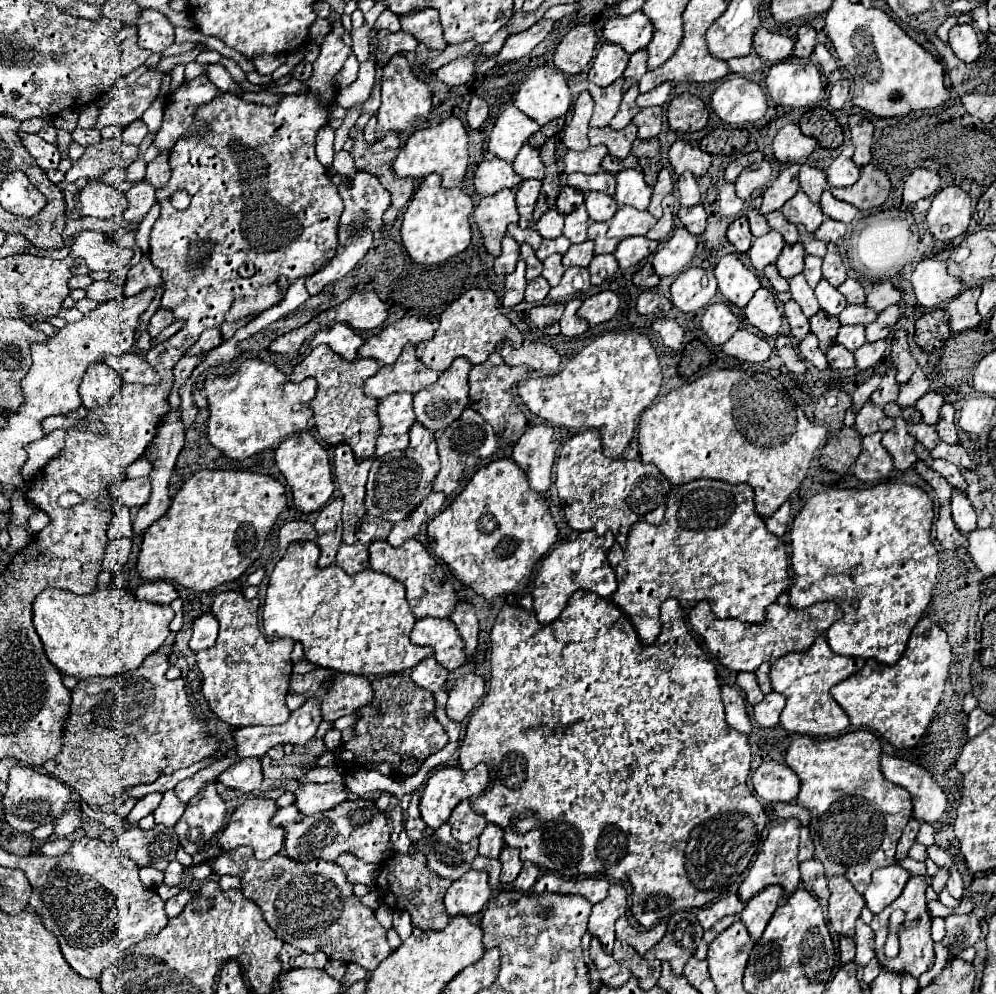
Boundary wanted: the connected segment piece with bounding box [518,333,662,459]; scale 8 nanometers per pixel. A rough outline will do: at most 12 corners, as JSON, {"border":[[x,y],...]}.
{"border":[[606,333],[518,383],[554,427],[618,459],[662,385],[646,335]]}

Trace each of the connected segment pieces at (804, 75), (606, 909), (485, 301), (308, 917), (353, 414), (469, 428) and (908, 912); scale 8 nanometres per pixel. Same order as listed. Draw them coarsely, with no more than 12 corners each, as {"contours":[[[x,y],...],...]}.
{"contours":[[[804,61],[772,65],[772,101],[808,107],[822,95],[818,67]],[[612,885],[592,907],[588,931],[606,953],[614,947],[614,923],[626,913],[626,889]],[[470,289],[416,347],[442,373],[456,357],[484,363],[522,333],[492,291]],[[218,857],[276,935],[374,971],[392,951],[336,863]],[[320,345],[294,367],[292,383],[318,381],[310,401],[328,445],[374,455],[378,401],[364,381],[378,361],[340,359]],[[472,409],[436,431],[442,469],[434,491],[452,495],[472,465],[498,447]],[[910,877],[892,903],[904,911],[900,953],[884,955],[890,909],[874,915],[876,959],[920,977],[934,965],[924,877]]]}

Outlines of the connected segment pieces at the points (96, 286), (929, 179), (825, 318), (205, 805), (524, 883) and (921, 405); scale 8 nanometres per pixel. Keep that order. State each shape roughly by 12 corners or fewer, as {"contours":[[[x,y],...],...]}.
{"contours":[[[94,281],[86,297],[98,303],[118,297],[118,287],[110,281]],[[916,169],[904,183],[904,199],[936,195],[940,175]],[[818,311],[810,319],[812,333],[826,351],[836,343],[838,317]],[[216,782],[188,805],[174,831],[194,855],[224,823]],[[524,863],[522,873],[514,881],[520,891],[534,887],[540,869]],[[926,393],[916,409],[922,421],[936,425],[944,397],[940,393]]]}

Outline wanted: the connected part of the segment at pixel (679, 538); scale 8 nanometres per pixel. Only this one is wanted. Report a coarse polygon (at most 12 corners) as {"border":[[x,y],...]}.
{"border":[[750,485],[672,489],[608,551],[642,645],[660,605],[762,623],[792,583]]}

